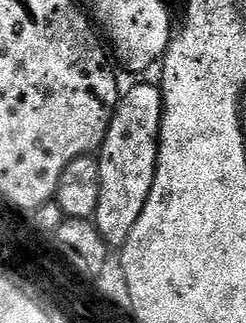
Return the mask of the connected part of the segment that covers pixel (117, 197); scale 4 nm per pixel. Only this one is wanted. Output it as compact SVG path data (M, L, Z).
M140 82L123 91L110 120L106 140L100 145L98 157L102 172L102 192L98 192L98 208L94 221L102 240L110 248L119 248L126 244L146 200L150 188L154 188L154 176L160 151L160 129L164 115L164 94L159 85Z

